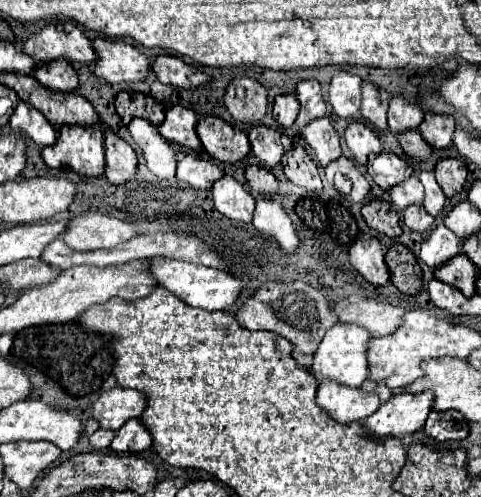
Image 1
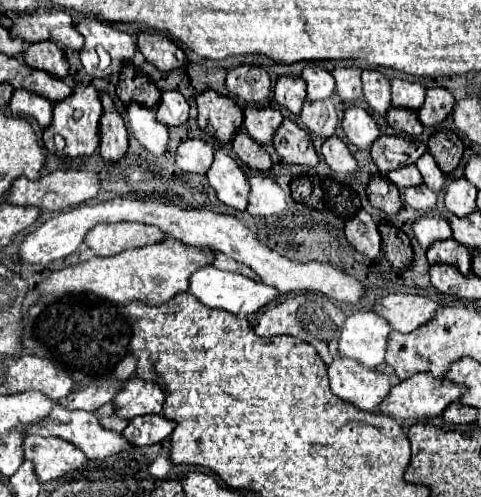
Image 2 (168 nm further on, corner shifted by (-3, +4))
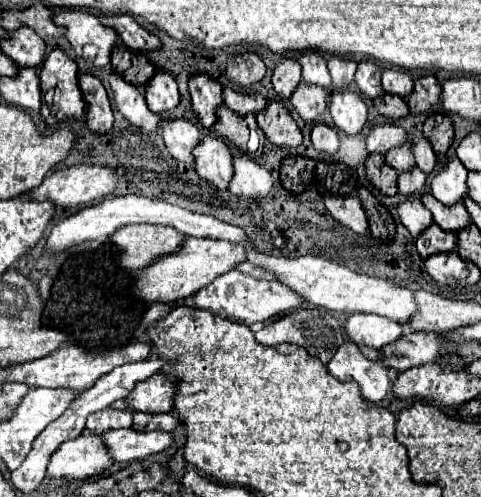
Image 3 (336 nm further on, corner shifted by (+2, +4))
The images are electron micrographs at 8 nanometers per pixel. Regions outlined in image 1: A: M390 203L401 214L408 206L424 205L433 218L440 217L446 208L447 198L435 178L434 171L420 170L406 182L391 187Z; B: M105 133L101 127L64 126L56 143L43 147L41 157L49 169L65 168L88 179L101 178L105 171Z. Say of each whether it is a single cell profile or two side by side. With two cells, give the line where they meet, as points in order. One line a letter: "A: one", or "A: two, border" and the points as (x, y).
A: two, border (418, 174), (418, 179), (424, 190), (423, 204)
B: one

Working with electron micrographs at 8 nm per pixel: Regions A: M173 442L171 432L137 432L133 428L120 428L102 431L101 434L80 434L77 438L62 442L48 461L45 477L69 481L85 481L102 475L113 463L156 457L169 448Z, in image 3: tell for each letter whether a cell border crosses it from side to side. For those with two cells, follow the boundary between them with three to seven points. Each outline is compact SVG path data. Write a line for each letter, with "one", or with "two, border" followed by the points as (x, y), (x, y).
A: two, border (98, 435), (106, 453), (113, 462)

